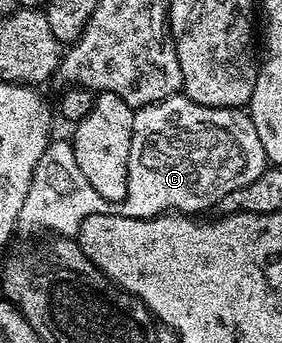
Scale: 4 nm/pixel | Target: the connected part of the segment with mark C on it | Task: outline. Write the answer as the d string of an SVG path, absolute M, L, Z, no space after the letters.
M176 95L169 98L169 103L158 101L155 105L146 105L144 109L135 110L133 119L133 139L129 147L129 163L127 164L127 194L125 199L118 202L117 212L121 217L157 217L164 213L176 212L188 215L199 215L202 209L214 210L215 205L225 195L229 195L231 187L225 183L231 183L239 177L241 171L241 159L237 157L237 151L241 149L237 139L227 131L229 149L195 149L191 143L195 141L193 133L199 129L197 123L203 123L201 113L193 113L191 117L191 100L185 95Z

